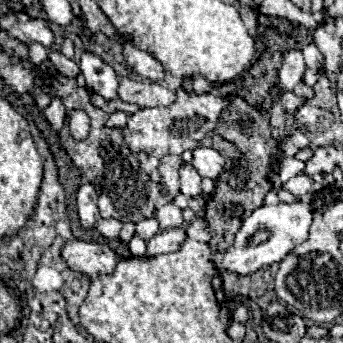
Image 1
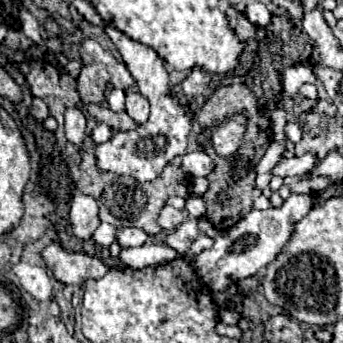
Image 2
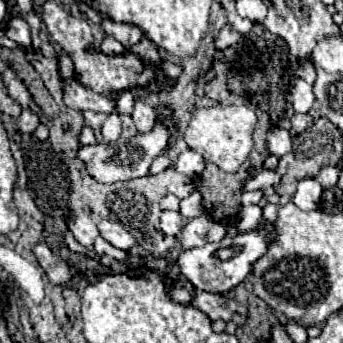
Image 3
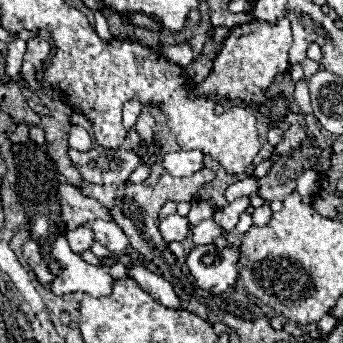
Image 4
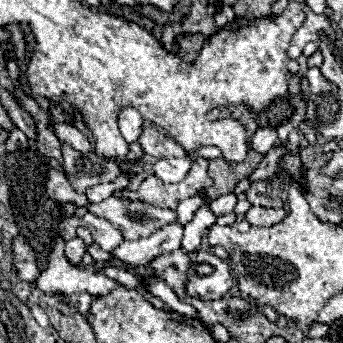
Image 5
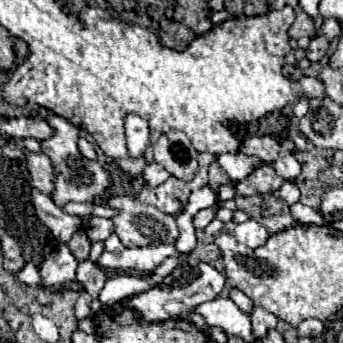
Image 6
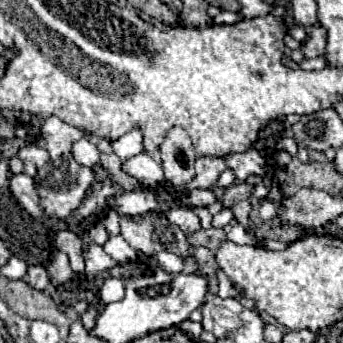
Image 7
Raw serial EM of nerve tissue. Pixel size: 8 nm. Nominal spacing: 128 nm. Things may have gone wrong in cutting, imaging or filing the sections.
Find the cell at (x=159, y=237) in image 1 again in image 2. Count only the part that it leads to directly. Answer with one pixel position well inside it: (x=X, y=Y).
(x=184, y=236)

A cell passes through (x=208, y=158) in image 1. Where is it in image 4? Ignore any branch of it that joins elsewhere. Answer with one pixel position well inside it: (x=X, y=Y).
(x=182, y=164)

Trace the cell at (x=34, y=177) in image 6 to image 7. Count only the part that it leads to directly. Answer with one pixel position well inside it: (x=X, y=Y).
(x=33, y=157)

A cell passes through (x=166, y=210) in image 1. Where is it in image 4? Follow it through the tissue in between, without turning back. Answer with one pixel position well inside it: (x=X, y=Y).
(x=174, y=229)

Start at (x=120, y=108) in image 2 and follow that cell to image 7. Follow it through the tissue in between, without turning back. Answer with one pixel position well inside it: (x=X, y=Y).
(x=131, y=144)

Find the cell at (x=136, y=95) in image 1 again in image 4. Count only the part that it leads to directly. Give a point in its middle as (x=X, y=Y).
(x=147, y=127)

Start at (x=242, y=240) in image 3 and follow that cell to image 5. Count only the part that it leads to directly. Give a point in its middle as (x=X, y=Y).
(x=218, y=285)

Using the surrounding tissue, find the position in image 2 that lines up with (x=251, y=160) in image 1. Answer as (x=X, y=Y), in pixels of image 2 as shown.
(x=249, y=158)

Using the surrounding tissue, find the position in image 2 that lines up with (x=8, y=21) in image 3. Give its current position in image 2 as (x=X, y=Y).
(x=5, y=23)

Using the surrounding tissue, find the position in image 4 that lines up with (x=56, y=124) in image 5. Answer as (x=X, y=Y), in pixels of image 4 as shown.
(x=57, y=124)

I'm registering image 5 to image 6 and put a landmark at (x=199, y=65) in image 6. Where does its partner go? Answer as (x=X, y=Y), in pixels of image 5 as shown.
(x=199, y=63)

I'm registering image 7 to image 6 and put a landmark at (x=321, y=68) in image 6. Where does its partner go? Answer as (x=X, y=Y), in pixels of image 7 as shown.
(x=320, y=68)

